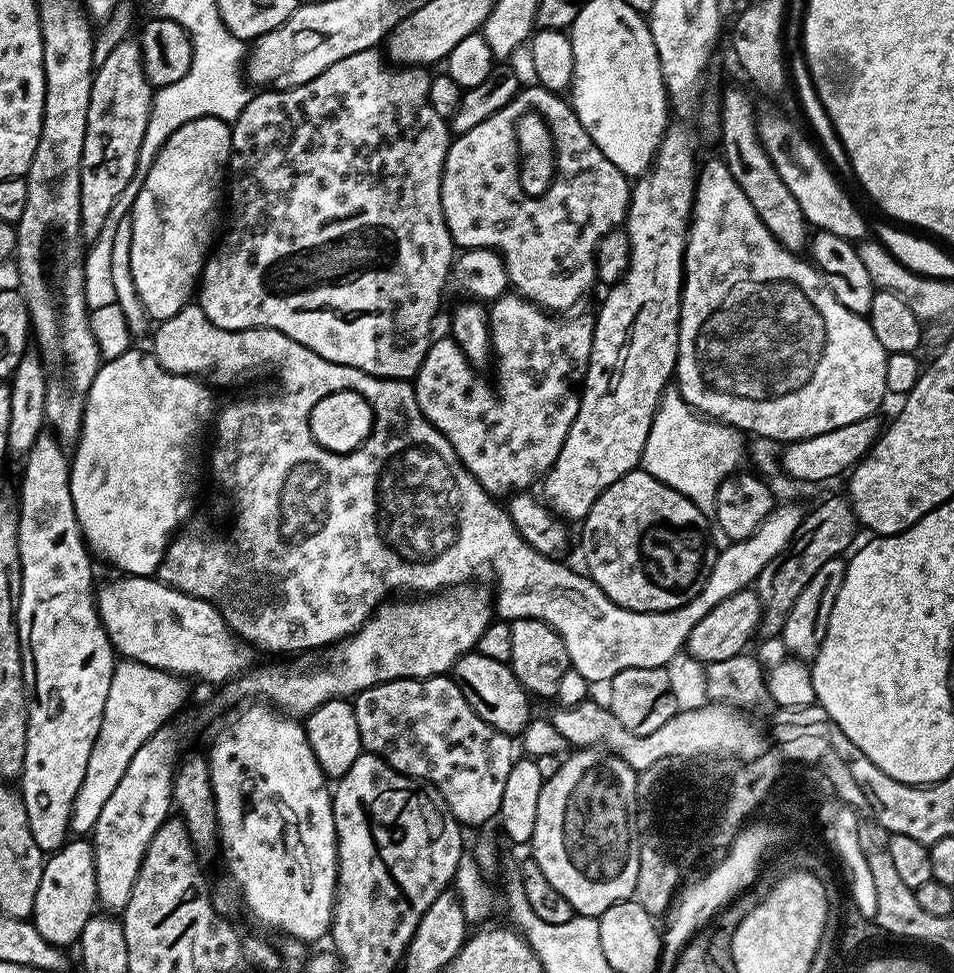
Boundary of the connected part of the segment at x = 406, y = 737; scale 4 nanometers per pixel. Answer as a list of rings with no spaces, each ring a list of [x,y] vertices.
[[[451,675],[427,676],[424,680],[389,680],[372,688],[365,688],[354,700],[355,717],[361,745],[382,757],[403,776],[412,776],[431,784],[457,823],[478,826],[499,815],[503,788],[510,766],[513,737],[490,726],[466,702],[462,690]]]

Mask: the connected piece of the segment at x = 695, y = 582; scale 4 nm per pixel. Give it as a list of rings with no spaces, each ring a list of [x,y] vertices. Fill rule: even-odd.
[[[643,470],[627,472],[625,476],[618,478],[618,482],[614,482],[614,486],[610,486],[604,491],[594,502],[588,515],[584,517],[582,527],[584,529],[580,532],[580,548],[584,551],[584,564],[588,567],[586,569],[587,575],[615,604],[627,608],[630,612],[669,612],[686,602],[690,602],[694,598],[694,594],[698,594],[698,590],[702,590],[702,586],[712,569],[712,563],[716,560],[709,517],[705,516],[702,510],[698,510],[698,506],[694,506],[694,502],[690,502],[670,486],[658,482],[651,474]]]

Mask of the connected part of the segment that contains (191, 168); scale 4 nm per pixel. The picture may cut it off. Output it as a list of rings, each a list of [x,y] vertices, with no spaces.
[[[213,116],[196,118],[194,122],[188,122],[186,126],[174,130],[174,134],[150,166],[146,182],[142,182],[142,190],[138,190],[138,198],[134,198],[130,213],[130,274],[134,278],[134,288],[149,321],[174,318],[174,314],[193,303],[197,295],[200,278],[204,275],[204,264],[217,243],[218,229],[222,224],[220,204],[222,208],[226,200],[226,173],[230,157],[232,124]]]

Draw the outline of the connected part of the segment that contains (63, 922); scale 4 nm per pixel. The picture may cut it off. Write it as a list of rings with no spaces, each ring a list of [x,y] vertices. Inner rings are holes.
[[[72,838],[63,848],[56,849],[44,861],[42,882],[34,897],[34,910],[30,917],[33,926],[54,946],[67,949],[68,944],[79,941],[88,919],[97,911],[94,850],[84,838]]]

